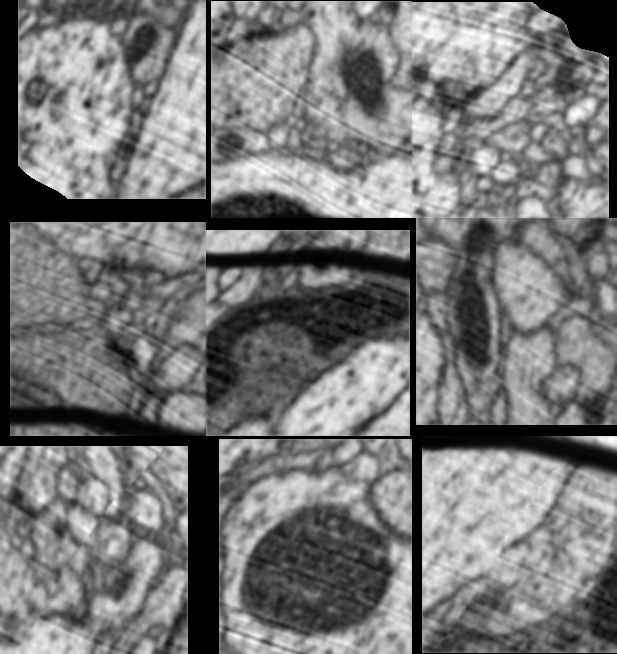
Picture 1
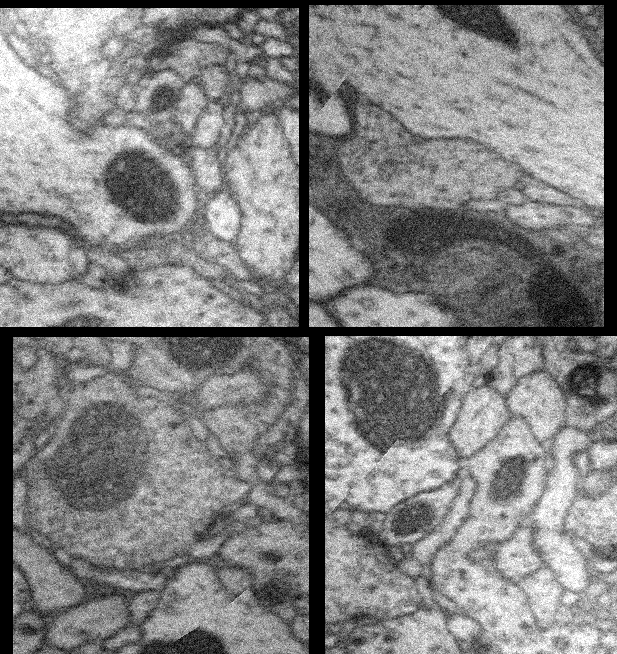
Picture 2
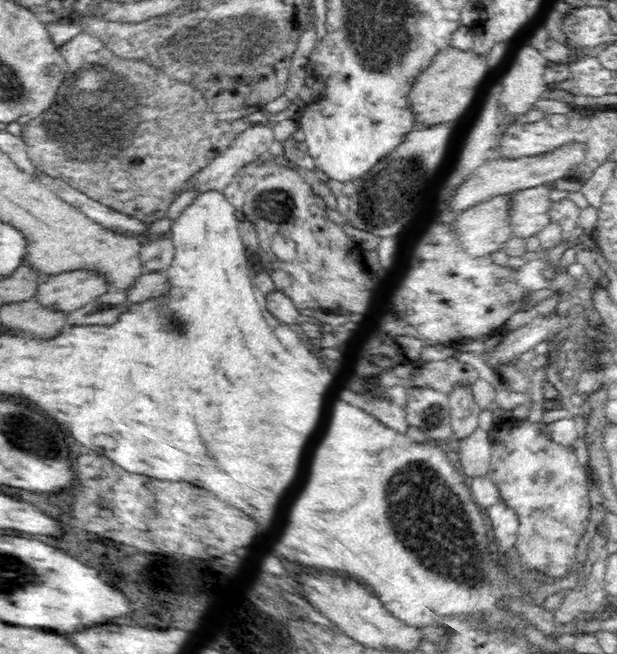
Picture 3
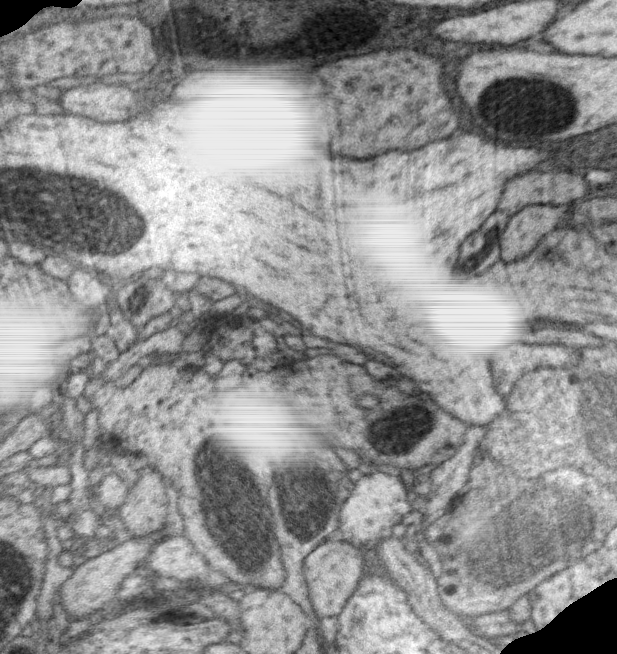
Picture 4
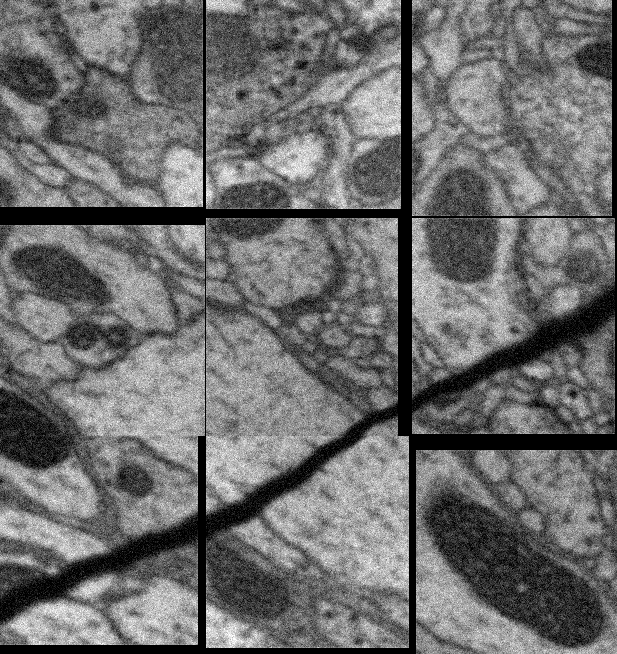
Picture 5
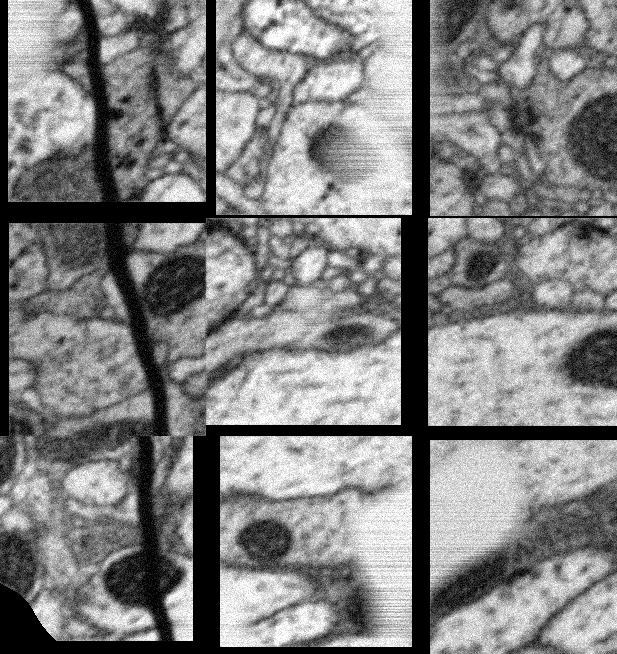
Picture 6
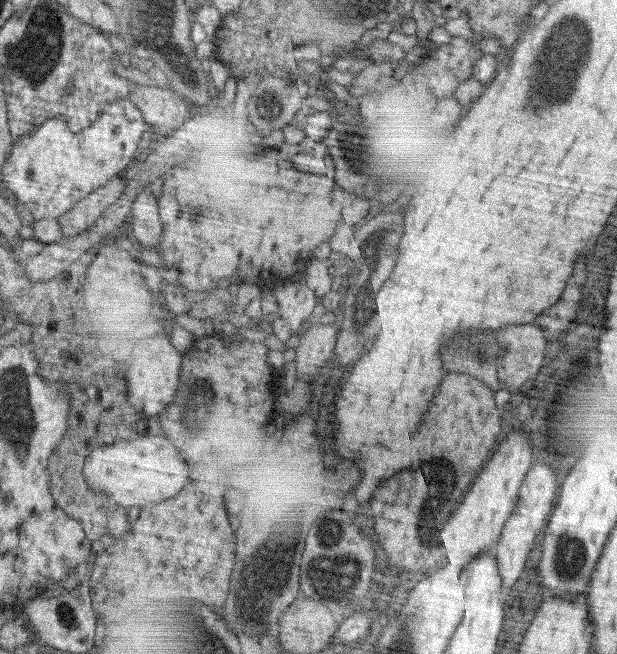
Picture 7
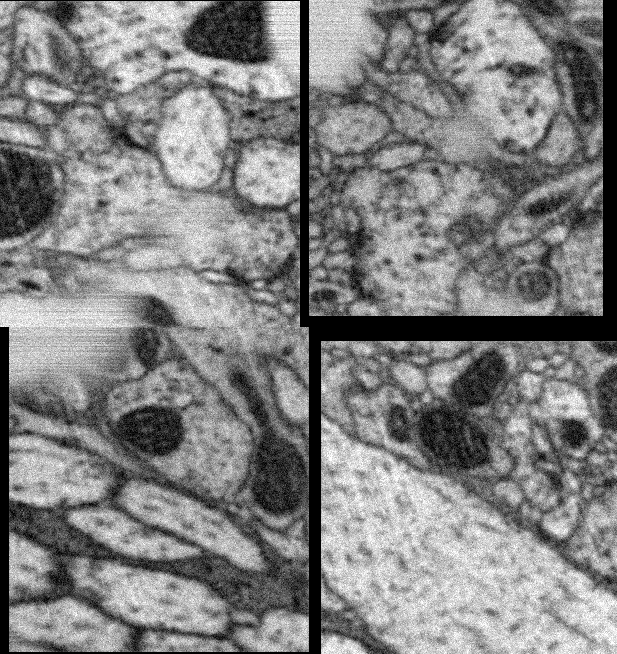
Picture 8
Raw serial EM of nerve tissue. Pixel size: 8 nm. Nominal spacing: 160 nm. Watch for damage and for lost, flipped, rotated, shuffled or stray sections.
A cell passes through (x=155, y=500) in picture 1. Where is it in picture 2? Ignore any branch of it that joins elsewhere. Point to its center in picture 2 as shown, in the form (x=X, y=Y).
(x=205, y=169)

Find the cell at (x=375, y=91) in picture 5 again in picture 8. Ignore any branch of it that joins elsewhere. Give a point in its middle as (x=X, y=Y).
(x=354, y=127)

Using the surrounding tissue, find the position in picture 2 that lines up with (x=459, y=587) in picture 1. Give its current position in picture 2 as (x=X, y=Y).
(x=356, y=93)

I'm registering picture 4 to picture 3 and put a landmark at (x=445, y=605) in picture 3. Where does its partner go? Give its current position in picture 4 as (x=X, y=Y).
(x=45, y=156)

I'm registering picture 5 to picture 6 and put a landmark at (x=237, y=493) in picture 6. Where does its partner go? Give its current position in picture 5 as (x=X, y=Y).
(x=151, y=431)

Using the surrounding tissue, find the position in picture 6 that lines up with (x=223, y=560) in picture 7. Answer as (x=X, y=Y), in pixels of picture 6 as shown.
(x=108, y=404)

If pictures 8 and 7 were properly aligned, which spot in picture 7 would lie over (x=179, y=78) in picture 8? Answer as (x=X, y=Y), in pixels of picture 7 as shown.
(x=60, y=491)

